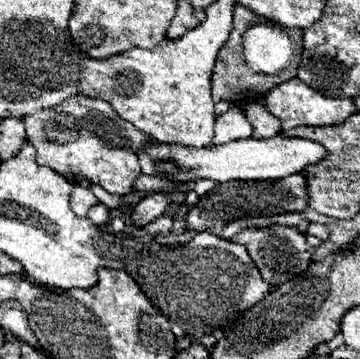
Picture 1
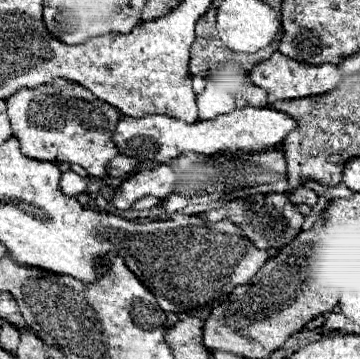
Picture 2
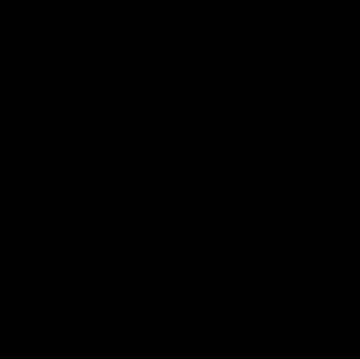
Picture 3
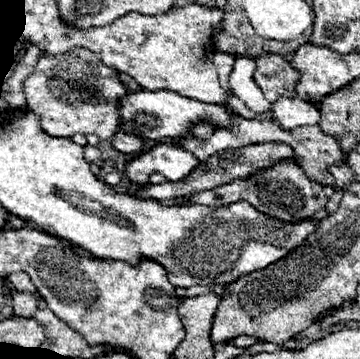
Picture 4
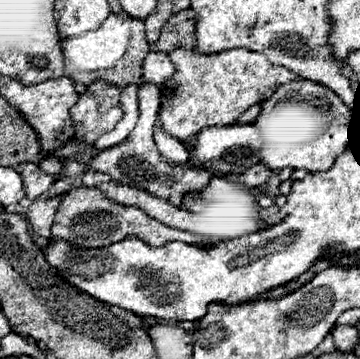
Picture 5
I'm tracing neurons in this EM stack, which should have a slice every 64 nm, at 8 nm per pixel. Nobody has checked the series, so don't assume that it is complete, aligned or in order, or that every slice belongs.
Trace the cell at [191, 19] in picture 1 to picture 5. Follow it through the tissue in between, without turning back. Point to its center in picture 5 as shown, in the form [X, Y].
[178, 33]

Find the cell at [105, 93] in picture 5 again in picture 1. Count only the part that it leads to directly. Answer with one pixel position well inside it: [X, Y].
[266, 126]

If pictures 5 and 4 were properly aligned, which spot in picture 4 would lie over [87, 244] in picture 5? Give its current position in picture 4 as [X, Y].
[284, 211]

